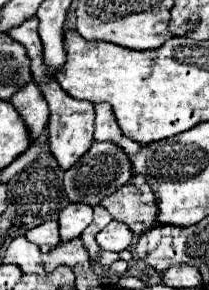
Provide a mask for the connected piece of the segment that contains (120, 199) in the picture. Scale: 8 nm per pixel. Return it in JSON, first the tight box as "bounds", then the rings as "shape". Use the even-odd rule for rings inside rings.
{"bounds":[99,175,157,235],"shape":[[[133,175],[119,191],[101,199],[99,205],[105,207],[115,221],[125,223],[137,235],[153,227],[153,217],[157,213],[155,195],[149,183],[145,183],[145,177],[139,175]]]}

